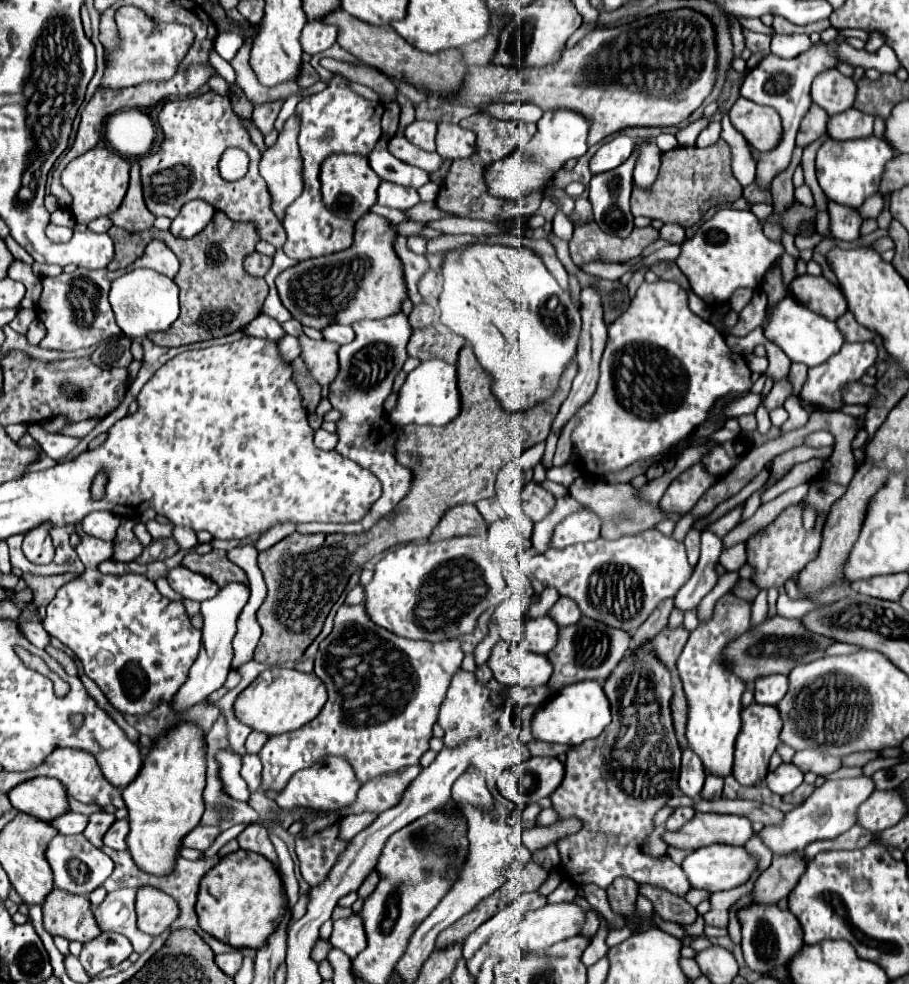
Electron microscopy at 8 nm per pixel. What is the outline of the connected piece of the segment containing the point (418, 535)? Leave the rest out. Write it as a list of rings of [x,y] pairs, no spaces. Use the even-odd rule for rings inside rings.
[[[463,347],[463,351],[459,353],[459,365],[457,365],[457,387],[459,387],[459,395],[461,395],[459,415],[443,427],[411,425],[411,427],[397,427],[395,429],[395,433],[397,433],[395,459],[403,467],[407,467],[413,475],[409,493],[399,501],[399,505],[389,515],[379,519],[379,523],[375,527],[371,527],[369,531],[365,531],[361,535],[323,535],[323,533],[299,535],[299,533],[293,533],[257,557],[257,565],[259,565],[263,579],[265,579],[265,585],[267,585],[267,597],[257,611],[257,623],[261,625],[263,635],[261,635],[259,645],[255,649],[255,661],[265,663],[265,665],[283,665],[289,661],[299,661],[301,655],[305,653],[305,649],[321,633],[325,617],[329,615],[331,607],[335,605],[335,601],[341,597],[343,589],[347,587],[347,579],[351,577],[351,573],[355,573],[371,557],[387,551],[393,545],[429,539],[433,527],[439,523],[439,519],[443,517],[443,513],[449,507],[455,507],[461,503],[475,503],[475,501],[493,497],[495,495],[495,479],[497,479],[499,469],[503,465],[507,465],[511,459],[519,458],[529,447],[547,439],[551,423],[553,423],[555,415],[559,413],[561,403],[569,395],[575,371],[577,369],[573,369],[573,371],[567,369],[563,373],[563,379],[559,383],[559,391],[551,399],[535,405],[535,409],[529,409],[525,413],[507,415],[499,407],[497,399],[491,395],[491,377],[477,363],[471,347]]]

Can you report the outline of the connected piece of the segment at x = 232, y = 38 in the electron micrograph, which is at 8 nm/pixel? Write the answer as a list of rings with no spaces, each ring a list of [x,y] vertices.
[[[219,29],[219,41],[215,45],[215,51],[231,63],[231,59],[237,55],[239,47],[243,45],[243,39],[241,39],[241,31],[229,31],[229,33],[223,33]]]

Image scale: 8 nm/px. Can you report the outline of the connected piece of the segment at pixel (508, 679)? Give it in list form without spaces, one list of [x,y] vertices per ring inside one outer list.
[[[507,641],[495,643],[487,665],[493,673],[493,679],[505,687],[537,687],[549,681],[551,663],[545,655],[535,655]]]

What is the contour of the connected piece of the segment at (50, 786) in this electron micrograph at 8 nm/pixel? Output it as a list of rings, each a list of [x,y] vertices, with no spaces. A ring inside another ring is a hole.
[[[37,777],[15,785],[9,791],[9,801],[21,813],[41,821],[51,821],[69,811],[67,791],[63,791],[63,785],[51,777]]]

